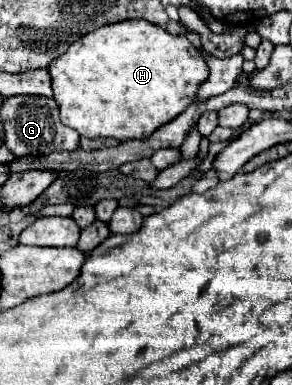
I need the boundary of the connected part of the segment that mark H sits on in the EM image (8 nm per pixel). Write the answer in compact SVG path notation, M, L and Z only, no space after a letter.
M131 19L129 23L115 23L113 27L101 27L101 31L93 31L93 33L81 37L77 43L73 43L69 47L69 51L65 51L65 55L53 59L53 63L49 65L49 75L53 79L53 93L55 93L53 99L57 101L59 111L61 111L61 123L75 129L81 137L89 137L89 139L111 137L111 139L117 139L117 141L129 141L129 139L149 139L153 131L157 131L161 125L175 119L187 105L191 105L197 97L199 85L209 77L209 67L207 67L205 59L201 57L201 53L197 51L197 47L185 35L177 37L177 35L171 35L165 29L157 27L157 25L151 25L149 21Z

